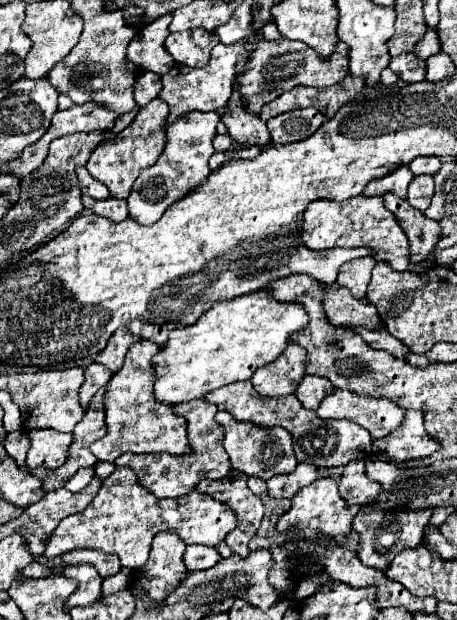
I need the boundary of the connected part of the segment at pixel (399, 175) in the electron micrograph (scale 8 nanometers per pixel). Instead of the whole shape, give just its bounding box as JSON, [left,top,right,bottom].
[364,165,414,198]

